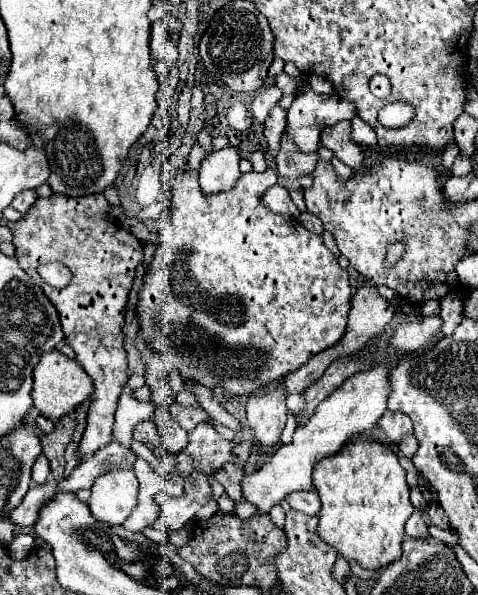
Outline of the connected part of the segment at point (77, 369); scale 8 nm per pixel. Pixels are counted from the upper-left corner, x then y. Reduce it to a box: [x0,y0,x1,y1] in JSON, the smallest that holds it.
[25,349,94,423]

